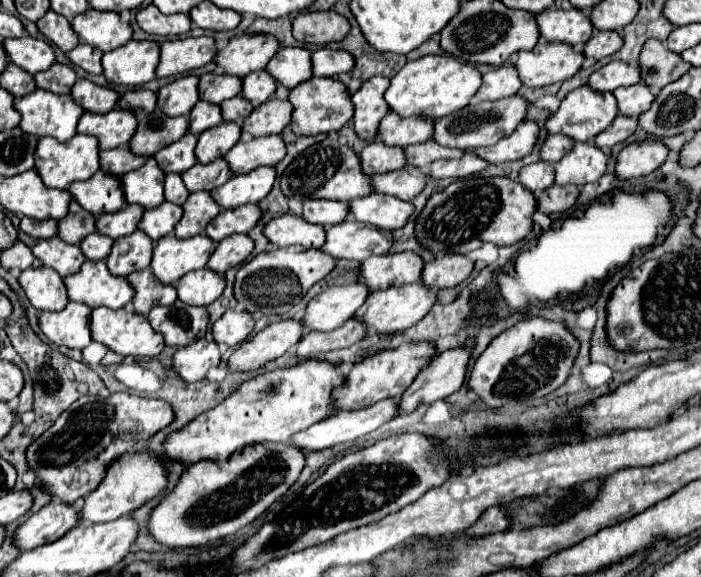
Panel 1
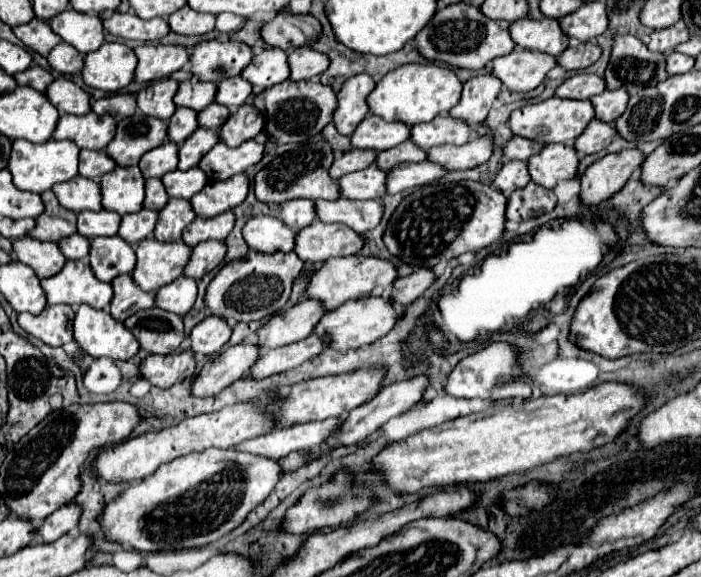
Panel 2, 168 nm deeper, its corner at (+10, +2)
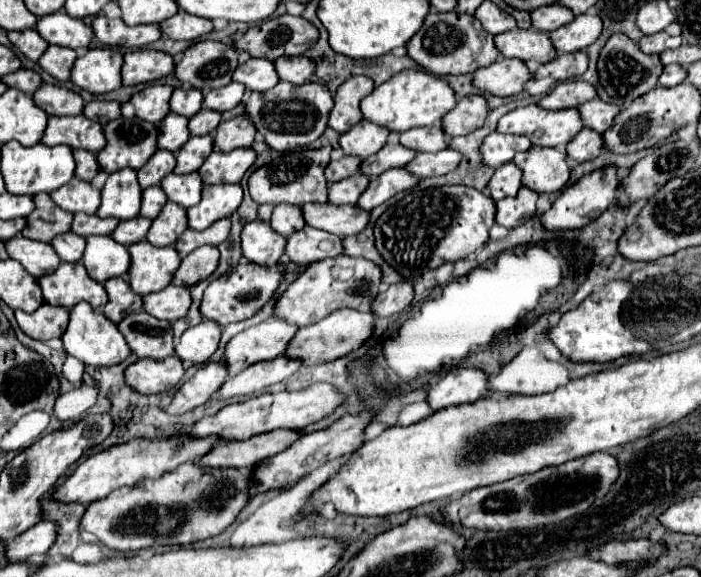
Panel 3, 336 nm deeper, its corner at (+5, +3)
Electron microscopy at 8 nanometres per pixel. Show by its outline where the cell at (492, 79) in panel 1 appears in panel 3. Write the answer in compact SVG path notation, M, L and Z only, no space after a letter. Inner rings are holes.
M469 95L459 99L455 109L451 109L443 117L443 129L449 137L455 135L467 135L475 129L479 129L489 113L487 97L485 95Z

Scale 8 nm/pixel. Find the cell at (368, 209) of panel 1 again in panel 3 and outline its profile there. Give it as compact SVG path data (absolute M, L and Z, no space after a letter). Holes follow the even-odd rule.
M305 203L303 217L307 225L333 233L337 237L349 237L361 233L371 213L357 205L333 205L333 203Z

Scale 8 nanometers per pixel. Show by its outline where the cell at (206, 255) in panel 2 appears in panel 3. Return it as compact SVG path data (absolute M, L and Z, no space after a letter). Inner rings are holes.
M203 245L191 251L187 257L183 257L181 267L177 269L173 277L173 285L197 285L199 281L213 275L213 271L219 265L219 249L213 245Z

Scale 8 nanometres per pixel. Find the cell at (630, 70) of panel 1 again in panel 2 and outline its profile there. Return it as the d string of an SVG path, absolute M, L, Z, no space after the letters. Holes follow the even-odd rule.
M576 74L558 86L554 96L568 100L588 100L590 96L600 94L604 88L606 88L604 78L596 74Z

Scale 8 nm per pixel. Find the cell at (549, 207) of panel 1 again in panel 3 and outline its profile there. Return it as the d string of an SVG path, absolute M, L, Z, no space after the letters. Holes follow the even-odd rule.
M521 187L517 197L505 197L497 201L497 223L505 227L519 227L523 225L523 219L529 219L537 211L537 199L539 193L527 187Z

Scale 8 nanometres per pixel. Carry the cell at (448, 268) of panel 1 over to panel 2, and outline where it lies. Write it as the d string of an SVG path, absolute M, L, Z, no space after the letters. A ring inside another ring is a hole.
M416 268L410 276L396 278L390 300L398 306L406 306L414 302L432 282L434 282L434 274L428 268Z

